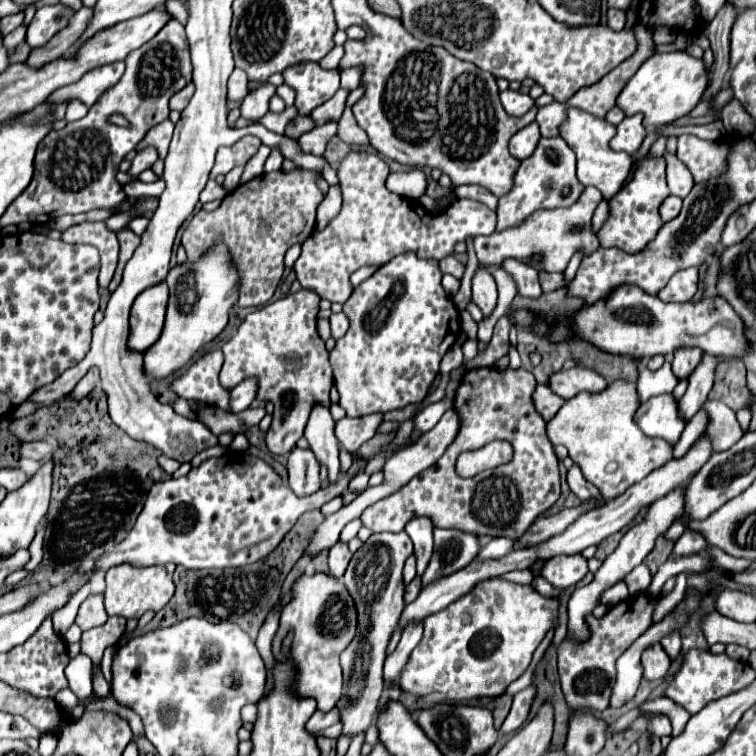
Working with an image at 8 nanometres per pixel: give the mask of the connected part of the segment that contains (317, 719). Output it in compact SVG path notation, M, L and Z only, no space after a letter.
M337 707L333 711L315 711L313 717L307 723L307 729L313 731L313 733L319 733L319 731L323 731L329 725L335 725L335 723L339 723L339 719L337 719Z

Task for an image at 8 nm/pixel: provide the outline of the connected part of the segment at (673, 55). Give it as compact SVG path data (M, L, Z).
M685 51L655 53L645 63L641 63L637 73L629 79L629 83L625 83L625 87L617 95L617 107L625 115L643 113L645 117L643 125L647 129L655 129L683 115L689 115L699 103L705 87L707 87L707 75L701 59L695 59Z

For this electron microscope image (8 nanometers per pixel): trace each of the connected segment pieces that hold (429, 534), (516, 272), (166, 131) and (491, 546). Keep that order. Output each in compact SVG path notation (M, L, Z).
M417 517L411 519L405 525L405 533L411 537L413 545L415 545L415 557L417 557L417 573L423 575L431 553L433 553L433 521L429 517Z
M505 259L505 263L501 265L517 283L517 293L521 297L529 297L529 299L537 299L541 297L541 285L539 285L539 277L537 271L531 267L525 267L525 263L517 263L517 259Z
M165 119L157 127L149 129L149 133L145 135L145 139L137 145L137 151L143 149L145 145L155 145L159 149L159 157L165 159L169 143L171 143L171 137L173 137L173 123L171 123L171 119Z
M495 537L491 539L481 551L479 551L479 561L489 561L489 559L501 559L505 555L513 553L513 541L505 537Z

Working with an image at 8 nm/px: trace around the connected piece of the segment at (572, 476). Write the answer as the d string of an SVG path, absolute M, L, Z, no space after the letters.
M573 465L573 467L569 469L569 473L567 473L567 483L569 483L571 491L573 491L581 501L587 501L587 499L591 499L591 497L601 499L597 487L593 487L593 485L581 475L581 469L577 469L577 465Z

